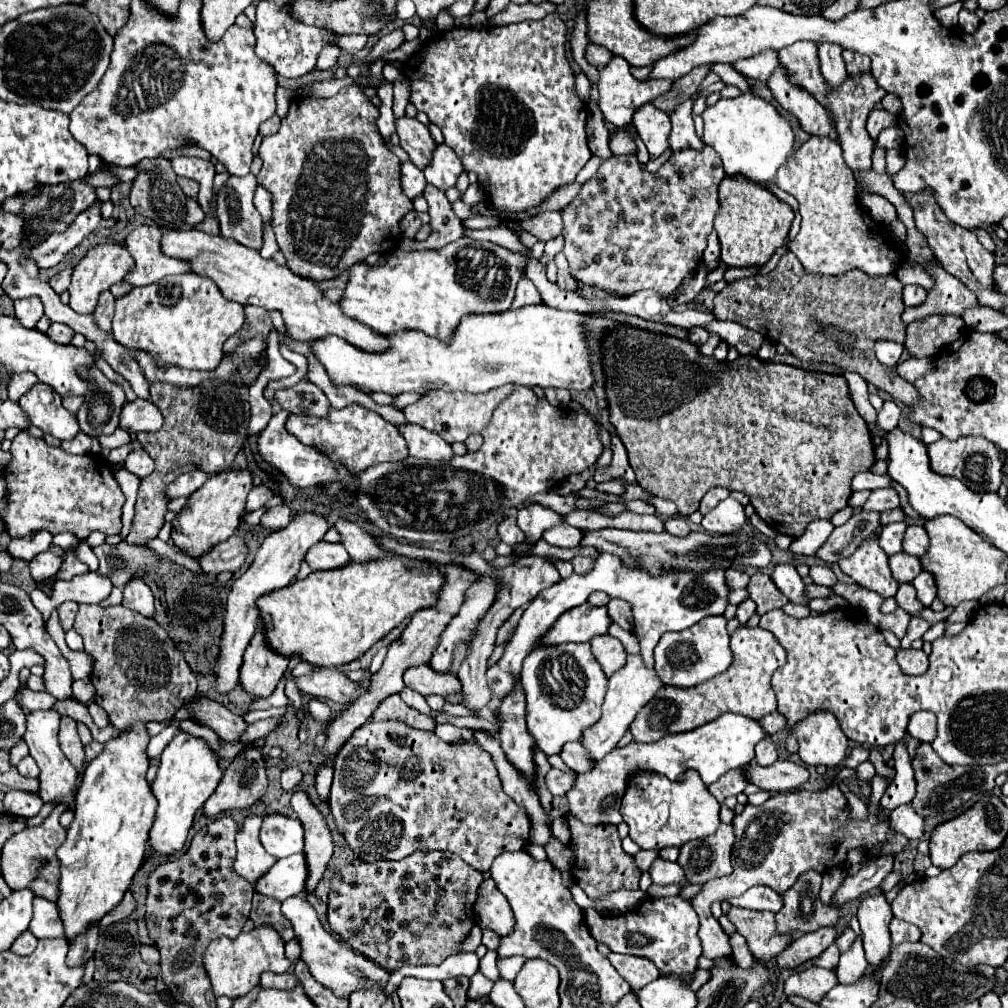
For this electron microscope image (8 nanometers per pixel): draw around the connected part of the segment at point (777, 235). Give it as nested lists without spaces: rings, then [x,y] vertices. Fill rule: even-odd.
[[[725,177],[719,185],[719,211],[715,215],[715,231],[721,241],[721,261],[727,267],[765,265],[777,247],[787,243],[793,211],[779,201],[765,185],[747,177]]]

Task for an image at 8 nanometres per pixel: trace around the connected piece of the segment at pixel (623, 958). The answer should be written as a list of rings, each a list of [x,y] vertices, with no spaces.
[[[611,953],[609,961],[619,971],[619,975],[629,981],[631,989],[639,989],[639,987],[643,987],[649,981],[653,981],[653,979],[659,977],[657,965],[653,965],[653,961],[645,961],[645,957]]]

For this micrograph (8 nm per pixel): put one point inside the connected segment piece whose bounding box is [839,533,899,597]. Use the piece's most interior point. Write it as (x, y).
(869, 566)

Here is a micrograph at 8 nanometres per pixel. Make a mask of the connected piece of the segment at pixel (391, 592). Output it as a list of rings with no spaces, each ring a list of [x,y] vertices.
[[[395,555],[367,561],[365,565],[351,561],[345,569],[313,571],[301,581],[297,579],[279,591],[263,595],[257,605],[267,629],[267,643],[287,657],[299,653],[317,667],[337,667],[359,659],[403,619],[437,603],[445,575],[425,559],[415,561],[417,565],[429,565],[431,573],[413,573]]]

